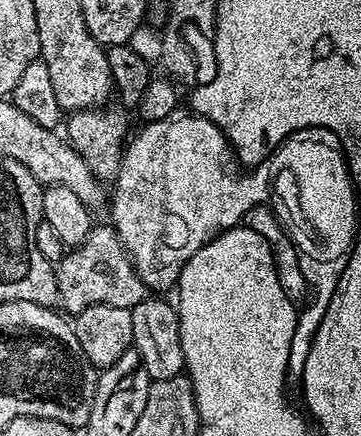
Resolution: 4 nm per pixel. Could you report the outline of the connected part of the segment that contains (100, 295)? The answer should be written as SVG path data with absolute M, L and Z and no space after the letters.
M96 224L89 231L85 243L64 252L63 260L58 262L55 270L59 288L58 304L64 305L62 308L68 314L78 315L87 307L94 305L130 310L149 296L147 285L137 275L131 256L127 254L127 248L121 243L114 224L106 224Z

